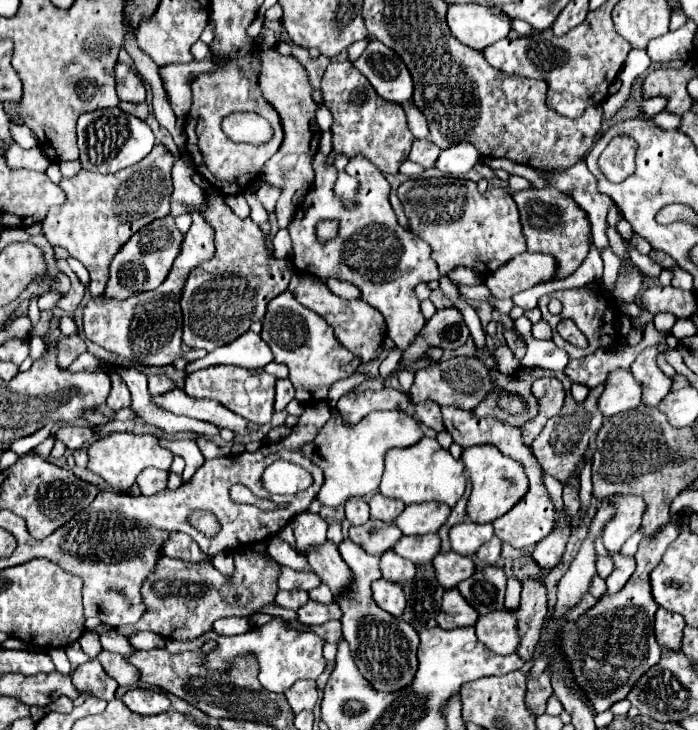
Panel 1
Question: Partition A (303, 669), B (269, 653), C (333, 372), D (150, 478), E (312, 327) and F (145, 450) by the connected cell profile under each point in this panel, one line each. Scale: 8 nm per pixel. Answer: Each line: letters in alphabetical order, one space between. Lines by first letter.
A B
C E
D
F

